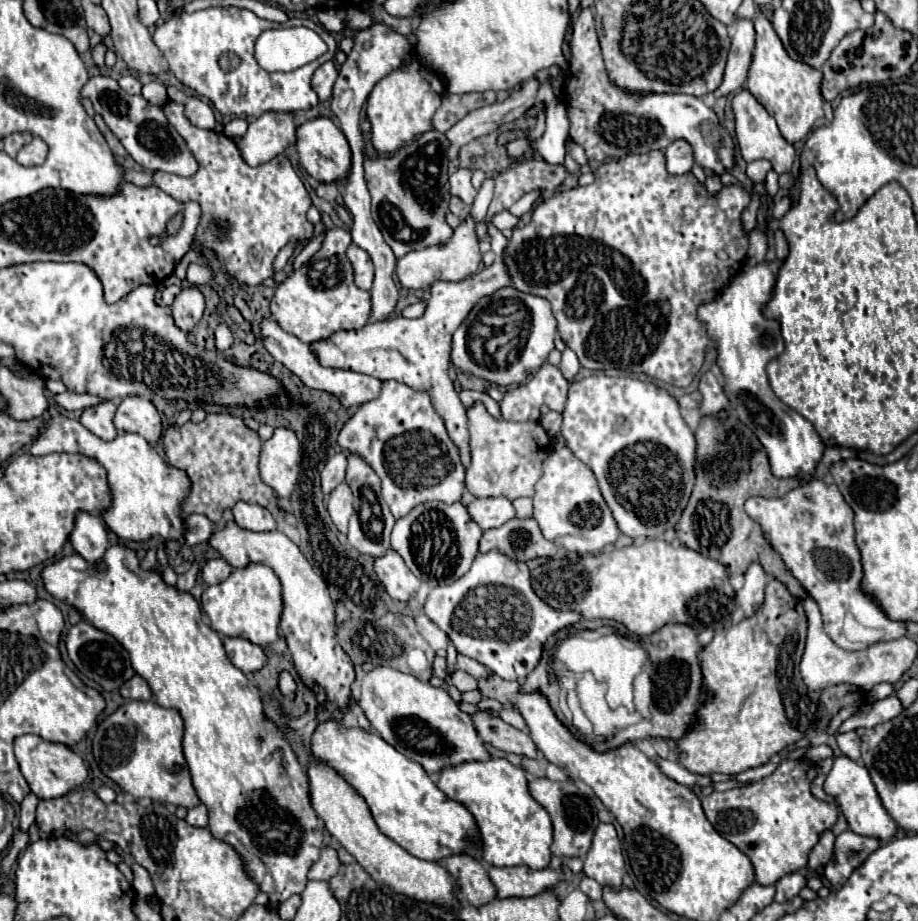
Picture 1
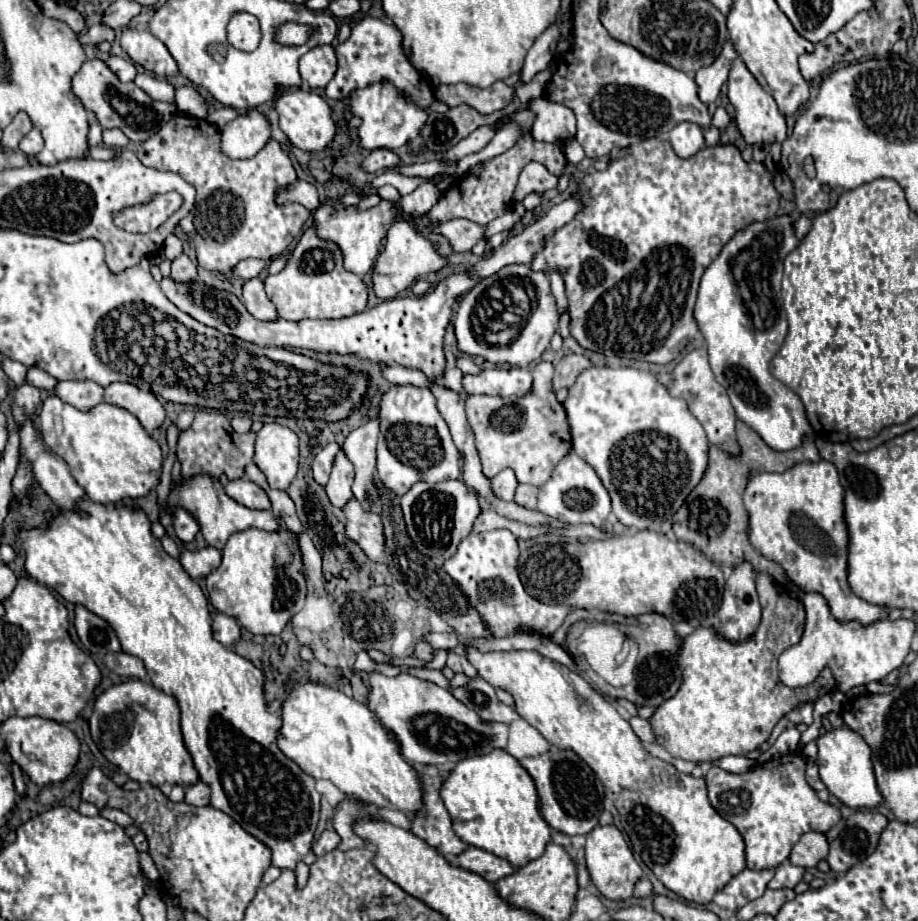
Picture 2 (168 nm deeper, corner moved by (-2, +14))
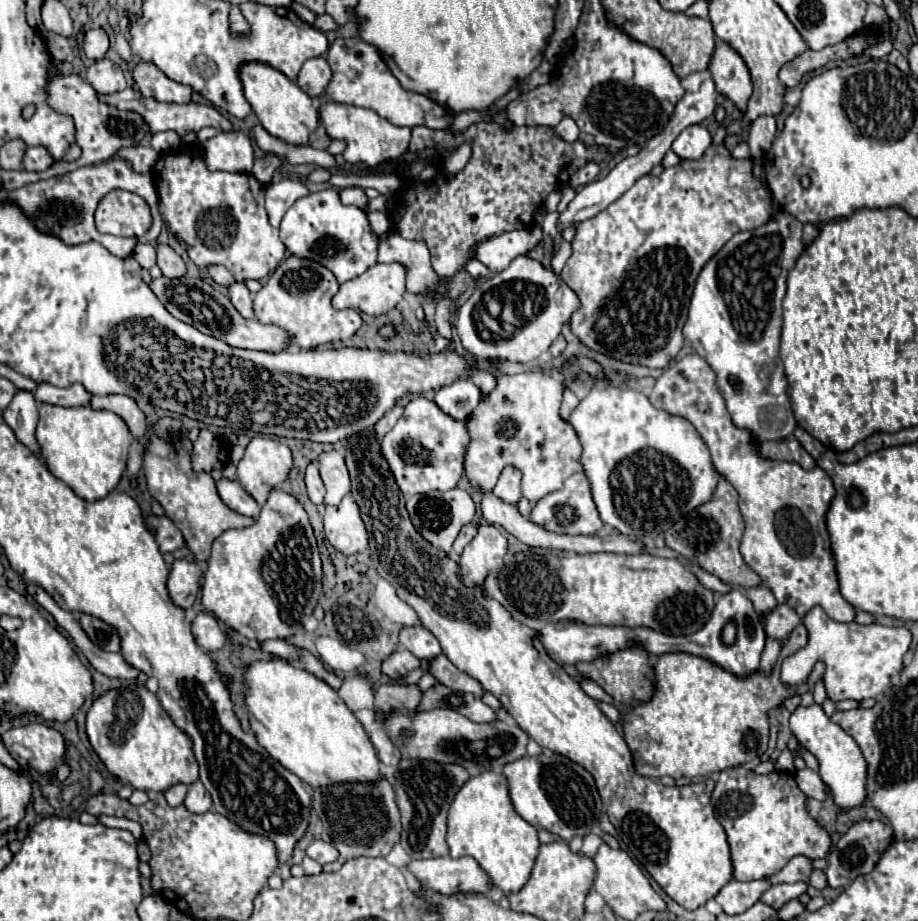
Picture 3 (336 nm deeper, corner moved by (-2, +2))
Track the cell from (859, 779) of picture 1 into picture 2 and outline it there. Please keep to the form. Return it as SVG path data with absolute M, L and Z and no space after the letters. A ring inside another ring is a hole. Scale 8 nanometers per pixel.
M846 725L830 729L816 739L816 745L818 745L816 763L820 767L820 779L836 799L840 799L850 809L872 809L882 801L872 771L870 745L856 731L852 731Z

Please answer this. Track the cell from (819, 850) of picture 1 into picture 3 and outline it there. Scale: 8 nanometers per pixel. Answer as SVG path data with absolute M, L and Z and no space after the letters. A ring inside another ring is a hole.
M796 855L792 857L782 871L778 871L776 875L772 875L768 881L772 885L776 883L796 883L796 881L804 881L804 883L810 883L810 873L812 873L812 861L804 855Z

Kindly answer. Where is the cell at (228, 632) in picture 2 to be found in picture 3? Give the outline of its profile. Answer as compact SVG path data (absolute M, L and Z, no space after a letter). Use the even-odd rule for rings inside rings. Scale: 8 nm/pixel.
M200 613L194 621L192 621L192 633L196 643L206 651L218 651L226 645L226 633L220 629L220 625L216 623L216 617L210 613Z

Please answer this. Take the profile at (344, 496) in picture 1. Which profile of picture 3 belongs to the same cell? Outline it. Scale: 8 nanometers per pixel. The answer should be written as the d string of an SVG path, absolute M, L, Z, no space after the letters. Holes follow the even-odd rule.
M328 451L328 453L322 453L316 459L316 463L320 463L320 475L326 485L324 503L338 505L338 501L342 501L342 497L350 495L350 489L352 489L344 455L340 455L338 451Z

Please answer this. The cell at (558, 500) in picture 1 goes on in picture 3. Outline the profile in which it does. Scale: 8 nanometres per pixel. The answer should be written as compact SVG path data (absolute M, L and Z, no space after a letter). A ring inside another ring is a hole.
M582 471L570 475L564 481L564 487L560 491L554 491L554 493L542 497L534 505L534 509L530 513L530 521L538 523L554 533L568 533L568 535L596 535L604 527L604 523L598 515L596 503L592 499L592 493L590 493L590 483Z

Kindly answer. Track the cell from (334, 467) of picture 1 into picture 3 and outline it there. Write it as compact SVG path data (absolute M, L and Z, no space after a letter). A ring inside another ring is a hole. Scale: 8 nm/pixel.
M314 463L308 465L304 481L306 481L306 489L308 489L308 495L310 495L310 501L316 503L316 505L320 505L320 503L324 501L326 489L324 489L324 485L322 485L322 477L320 477L320 473L318 473L318 465L314 465Z

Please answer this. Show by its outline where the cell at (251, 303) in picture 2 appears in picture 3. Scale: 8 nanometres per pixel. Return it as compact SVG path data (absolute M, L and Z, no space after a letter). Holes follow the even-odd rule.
M234 283L228 287L230 291L230 301L238 309L238 313L246 319L254 319L254 309L252 309L252 293L244 283Z

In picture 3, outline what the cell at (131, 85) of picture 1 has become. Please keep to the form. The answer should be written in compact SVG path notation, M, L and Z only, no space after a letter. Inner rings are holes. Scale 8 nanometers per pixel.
M102 59L102 61L96 61L88 73L86 73L86 79L90 81L90 85L98 91L98 93L118 93L122 89L128 87L126 83L126 77L122 73L122 69L112 63L110 59Z

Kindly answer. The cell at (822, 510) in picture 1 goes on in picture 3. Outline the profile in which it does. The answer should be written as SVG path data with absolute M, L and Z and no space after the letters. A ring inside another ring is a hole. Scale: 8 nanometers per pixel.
M686 355L670 365L656 381L650 401L658 409L688 419L698 429L712 453L716 471L738 491L740 511L746 523L740 553L748 567L762 577L762 585L774 591L778 603L794 607L800 615L820 605L838 623L854 621L854 607L838 589L826 529L826 513L836 493L830 475L820 467L806 471L798 463L760 459L754 437L732 425L726 403L716 389L714 373L698 355Z

